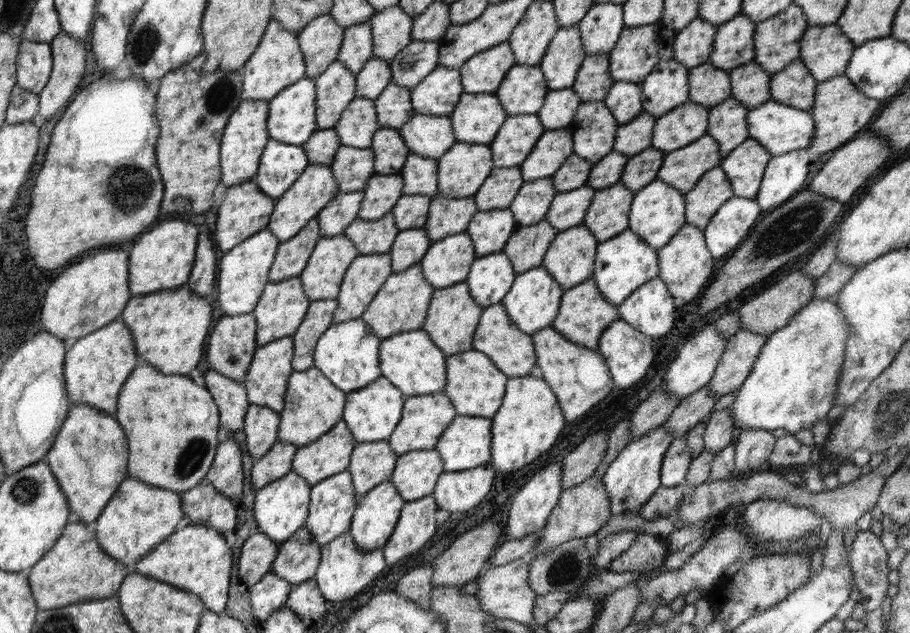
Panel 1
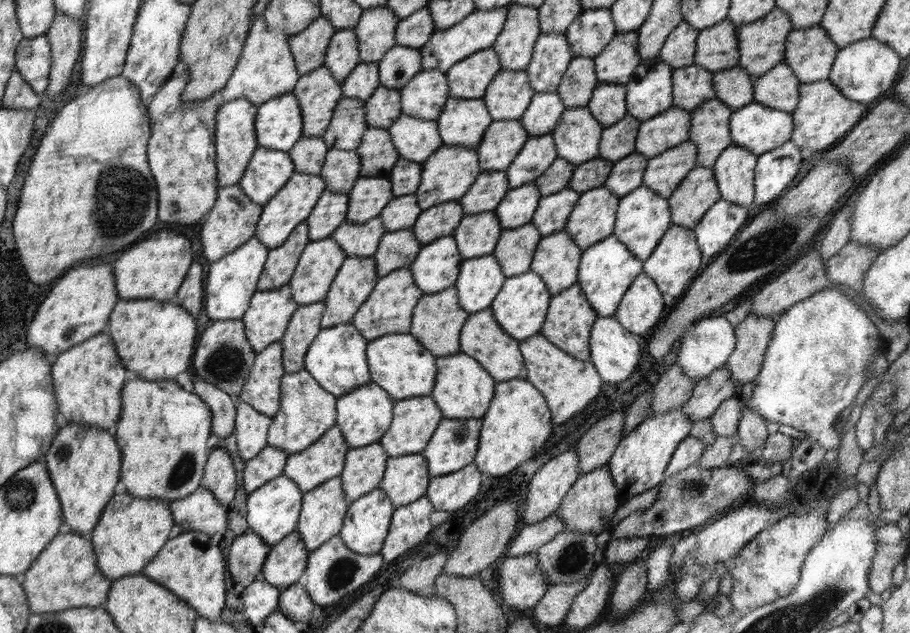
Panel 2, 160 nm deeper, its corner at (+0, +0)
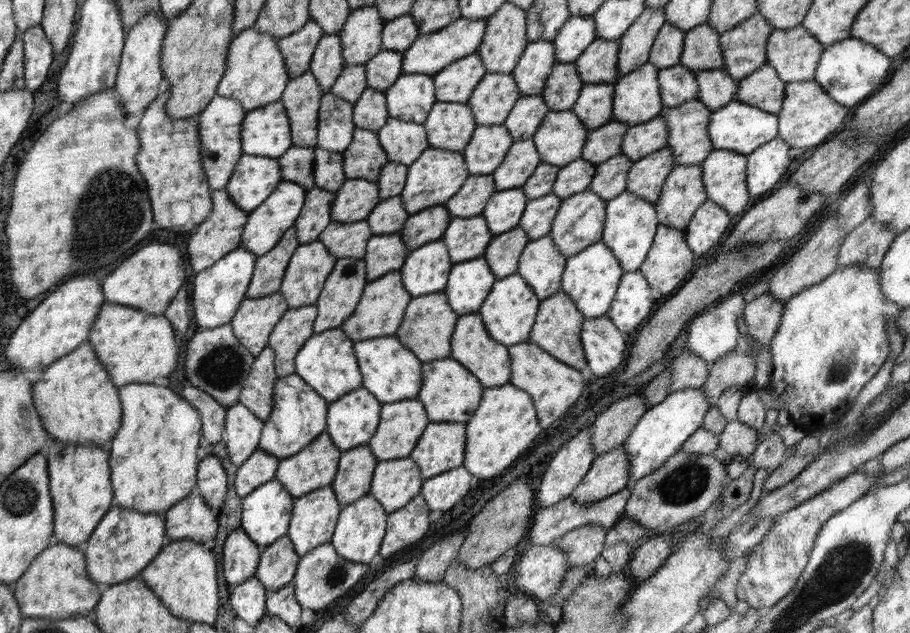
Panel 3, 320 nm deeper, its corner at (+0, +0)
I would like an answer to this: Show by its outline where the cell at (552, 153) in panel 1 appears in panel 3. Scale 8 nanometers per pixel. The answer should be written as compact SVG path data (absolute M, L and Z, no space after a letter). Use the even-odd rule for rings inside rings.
M531 138L513 142L504 160L491 174L497 191L521 187L541 163Z

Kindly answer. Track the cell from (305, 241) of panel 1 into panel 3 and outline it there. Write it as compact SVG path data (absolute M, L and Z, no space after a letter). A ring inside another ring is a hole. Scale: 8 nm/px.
M292 225L272 250L257 257L245 296L260 298L278 292L289 260L300 245L296 227Z

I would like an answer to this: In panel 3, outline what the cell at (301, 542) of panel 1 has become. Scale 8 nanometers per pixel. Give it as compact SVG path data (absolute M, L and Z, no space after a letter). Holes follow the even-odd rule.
M286 534L262 549L255 577L264 585L267 594L276 592L292 582L299 560Z

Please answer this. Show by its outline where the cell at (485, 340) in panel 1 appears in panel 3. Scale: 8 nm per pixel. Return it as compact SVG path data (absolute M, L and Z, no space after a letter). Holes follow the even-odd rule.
M479 312L459 316L454 334L452 334L451 344L450 358L458 361L462 366L466 366L466 369L474 374L474 377L478 377L482 387L498 387L510 382L512 366L510 366L508 347L490 337Z

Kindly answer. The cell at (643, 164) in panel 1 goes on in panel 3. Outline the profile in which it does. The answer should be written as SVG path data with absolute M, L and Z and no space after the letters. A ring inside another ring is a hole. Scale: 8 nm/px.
M622 153L597 164L588 189L605 201L616 198L626 191L628 171L632 165L633 160Z

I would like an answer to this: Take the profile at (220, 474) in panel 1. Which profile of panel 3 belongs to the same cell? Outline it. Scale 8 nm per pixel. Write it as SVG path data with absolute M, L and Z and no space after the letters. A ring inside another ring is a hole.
M207 455L198 463L195 486L213 511L222 508L228 490L227 474L217 456Z

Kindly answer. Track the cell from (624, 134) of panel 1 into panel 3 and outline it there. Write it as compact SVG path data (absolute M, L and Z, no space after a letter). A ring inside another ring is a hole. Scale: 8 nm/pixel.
M610 120L589 131L581 152L581 158L592 164L600 164L622 152L622 139L630 128L623 122Z

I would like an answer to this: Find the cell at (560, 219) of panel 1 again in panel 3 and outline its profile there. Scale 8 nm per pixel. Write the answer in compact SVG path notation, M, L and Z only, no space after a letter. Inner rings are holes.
M551 192L526 203L519 226L528 234L530 241L549 234L561 204L562 198L558 198Z

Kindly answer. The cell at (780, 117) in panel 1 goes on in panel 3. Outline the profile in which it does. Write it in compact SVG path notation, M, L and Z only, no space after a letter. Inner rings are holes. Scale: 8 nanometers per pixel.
M734 100L710 115L707 131L714 149L730 150L738 154L749 155L758 146L778 137L778 125L778 115Z

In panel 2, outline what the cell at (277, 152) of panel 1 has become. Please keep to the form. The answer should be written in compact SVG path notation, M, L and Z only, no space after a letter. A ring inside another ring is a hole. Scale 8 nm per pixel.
M260 146L250 157L238 186L252 202L264 206L294 173L294 163L287 152Z

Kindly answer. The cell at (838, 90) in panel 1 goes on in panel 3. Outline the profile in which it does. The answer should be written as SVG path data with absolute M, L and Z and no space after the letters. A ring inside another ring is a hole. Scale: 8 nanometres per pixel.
M814 79L786 83L782 110L778 114L777 136L792 148L808 149L821 145L833 137L832 132L842 128L848 112L849 109L838 105L838 102L830 98L830 95Z

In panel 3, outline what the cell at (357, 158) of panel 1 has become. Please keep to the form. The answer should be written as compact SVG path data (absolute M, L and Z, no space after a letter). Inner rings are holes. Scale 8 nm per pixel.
M314 149L314 182L315 186L330 192L336 192L345 182L342 153Z

